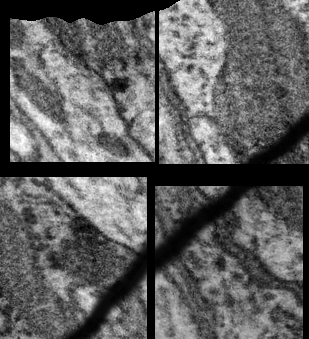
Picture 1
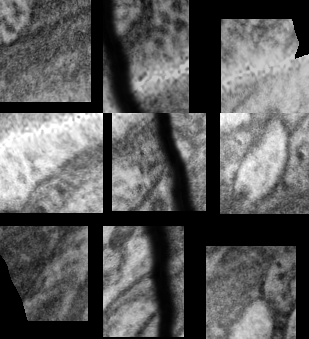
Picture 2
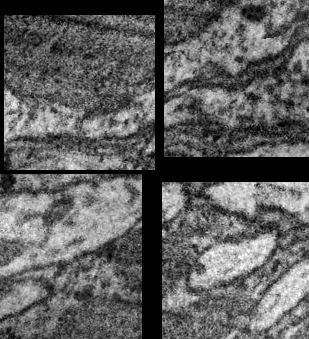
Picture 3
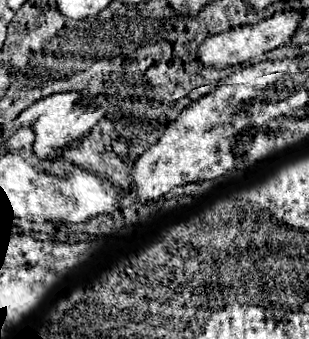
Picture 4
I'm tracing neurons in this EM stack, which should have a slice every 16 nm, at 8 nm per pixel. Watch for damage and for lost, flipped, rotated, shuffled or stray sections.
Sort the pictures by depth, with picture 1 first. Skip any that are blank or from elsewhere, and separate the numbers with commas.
1, 3, 2, 4

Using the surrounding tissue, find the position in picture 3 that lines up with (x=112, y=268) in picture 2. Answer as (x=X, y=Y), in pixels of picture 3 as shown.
(x=37, y=240)

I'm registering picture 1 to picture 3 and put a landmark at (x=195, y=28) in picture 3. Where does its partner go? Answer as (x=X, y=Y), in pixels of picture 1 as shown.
(x=286, y=214)

